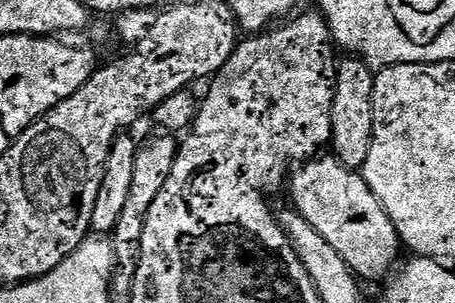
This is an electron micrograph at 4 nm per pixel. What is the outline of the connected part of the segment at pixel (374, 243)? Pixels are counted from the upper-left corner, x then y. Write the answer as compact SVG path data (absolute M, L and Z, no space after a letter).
M334 156L324 157L305 161L301 165L304 167L291 175L291 205L307 220L310 228L314 228L314 232L318 232L318 236L322 236L322 240L326 240L326 244L346 260L357 279L387 279L402 251L396 225L366 184L363 173L346 168Z

